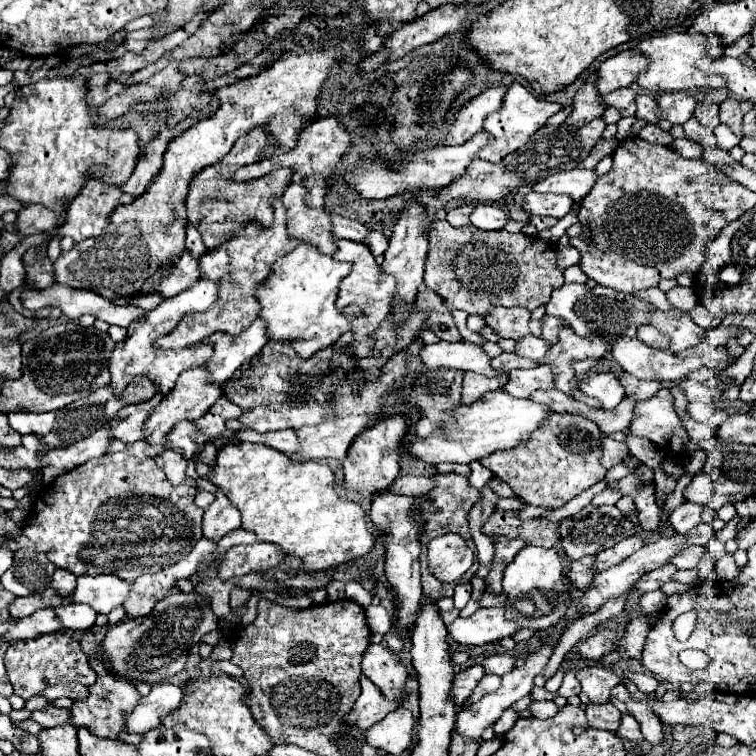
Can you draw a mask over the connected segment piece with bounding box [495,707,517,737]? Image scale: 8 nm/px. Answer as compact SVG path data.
M509 707L501 717L499 717L499 721L495 723L495 735L497 737L501 737L509 727L513 727L513 723L517 721L517 713Z

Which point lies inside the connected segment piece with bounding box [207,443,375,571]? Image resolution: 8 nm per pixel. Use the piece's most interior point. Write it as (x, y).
(294, 505)

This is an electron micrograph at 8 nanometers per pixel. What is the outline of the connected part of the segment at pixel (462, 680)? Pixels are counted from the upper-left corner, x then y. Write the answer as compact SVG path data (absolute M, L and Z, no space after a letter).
M473 665L461 673L455 675L453 685L451 685L451 699L455 699L457 707L463 707L463 703L469 699L471 691L475 689L475 685L479 683L479 679L483 677L483 667L481 665Z

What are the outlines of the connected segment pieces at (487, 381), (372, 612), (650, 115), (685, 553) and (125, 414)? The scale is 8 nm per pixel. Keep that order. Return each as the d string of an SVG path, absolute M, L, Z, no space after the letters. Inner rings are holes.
M465 373L461 403L463 405L471 405L477 399L481 399L483 393L495 391L499 387L503 387L501 377L485 377L485 375L477 375L477 373Z
M381 604L367 606L366 621L373 633L387 635L391 629L391 615Z
M637 95L635 101L637 101L637 115L643 117L643 119L647 119L651 125L655 125L659 121L657 111L655 111L657 109L655 99L651 95Z
M687 545L679 551L679 555L673 555L671 557L671 563L679 569L695 569L699 559L703 557L705 549L703 547L693 547L693 545Z
M155 395L153 401L145 401L139 405L123 407L115 419L111 419L105 427L111 427L111 439L119 439L123 443L143 441L143 423L153 411L153 407L161 401L161 395Z

